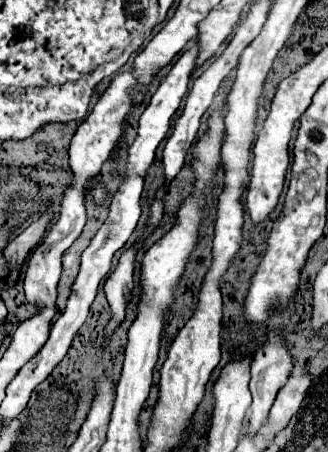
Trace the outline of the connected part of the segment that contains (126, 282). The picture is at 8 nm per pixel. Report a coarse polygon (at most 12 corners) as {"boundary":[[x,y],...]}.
{"boundary":[[145,236],[121,256],[115,272],[105,282],[105,296],[113,320],[105,334],[125,318],[133,288],[135,252]]}

